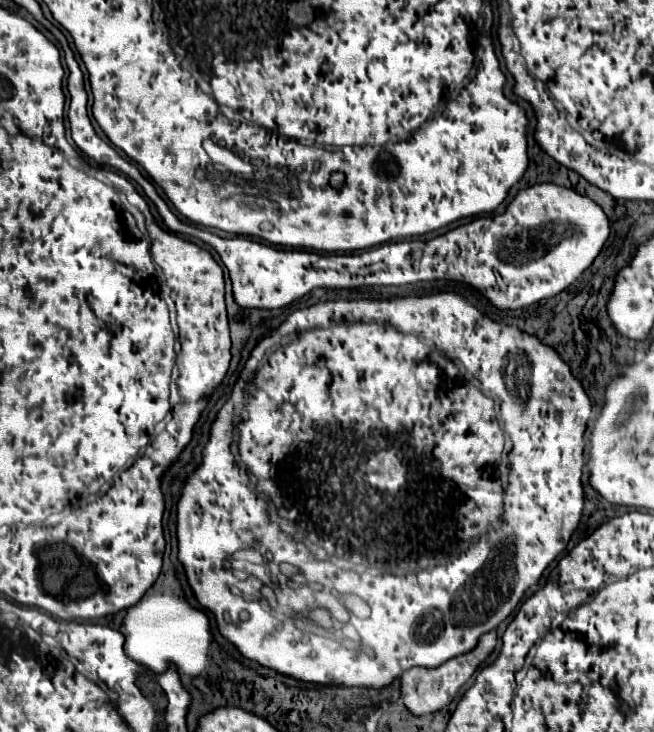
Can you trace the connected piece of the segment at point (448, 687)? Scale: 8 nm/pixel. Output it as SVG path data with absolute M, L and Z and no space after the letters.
M486 632L484 636L480 636L476 648L472 652L466 652L464 656L456 656L448 662L444 662L440 668L410 668L402 674L402 696L404 696L404 706L416 714L430 714L436 712L440 708L444 708L446 704L452 702L452 698L456 696L456 692L462 688L462 684L476 672L476 668L486 660L486 656L494 650L496 646L496 632Z

